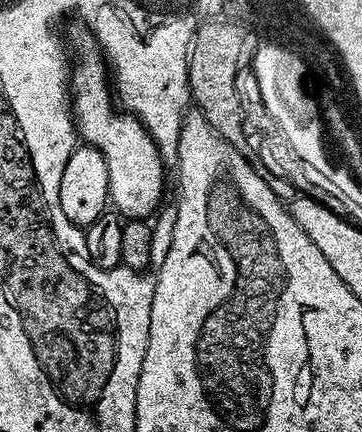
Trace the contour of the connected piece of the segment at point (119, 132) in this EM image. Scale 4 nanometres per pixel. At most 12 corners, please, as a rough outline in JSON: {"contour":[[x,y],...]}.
{"contour":[[94,35],[71,44],[78,135],[105,158],[107,195],[127,218],[163,196],[163,155],[117,107]]}

